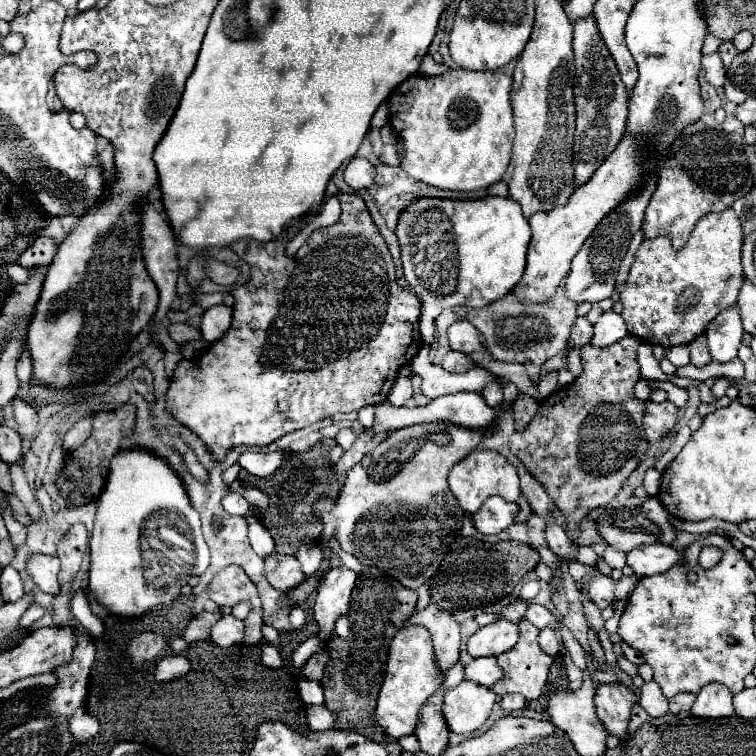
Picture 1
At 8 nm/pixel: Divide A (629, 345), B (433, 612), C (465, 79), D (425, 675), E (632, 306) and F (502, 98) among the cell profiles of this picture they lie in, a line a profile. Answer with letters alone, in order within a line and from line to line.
A
B
C F
D
E

